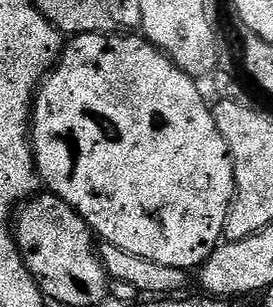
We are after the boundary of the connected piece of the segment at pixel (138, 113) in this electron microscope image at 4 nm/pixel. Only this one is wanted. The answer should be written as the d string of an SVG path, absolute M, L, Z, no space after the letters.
M78 33L69 41L72 42L63 46L54 68L39 82L40 90L35 90L34 93L30 136L39 180L48 184L45 185L47 192L61 197L70 208L78 211L78 215L82 215L84 222L101 242L109 241L114 243L114 247L122 247L122 251L131 251L133 255L142 255L142 259L162 263L166 267L178 267L185 271L199 270L216 246L221 244L224 224L232 211L232 199L236 196L232 157L228 154L226 139L222 139L216 126L213 106L204 102L204 97L196 86L199 85L197 78L182 71L162 50L150 44L143 36Z

